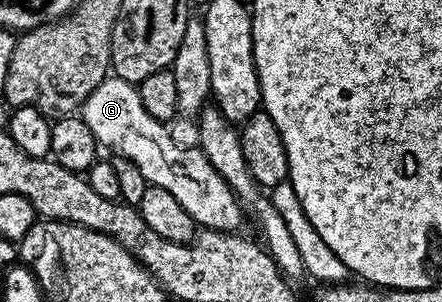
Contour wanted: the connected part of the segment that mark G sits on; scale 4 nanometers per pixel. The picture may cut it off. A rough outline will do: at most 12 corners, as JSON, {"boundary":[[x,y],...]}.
{"boundary":[[104,79],[81,118],[96,144],[173,193],[200,228],[245,212],[198,146],[174,143],[136,84]]}

